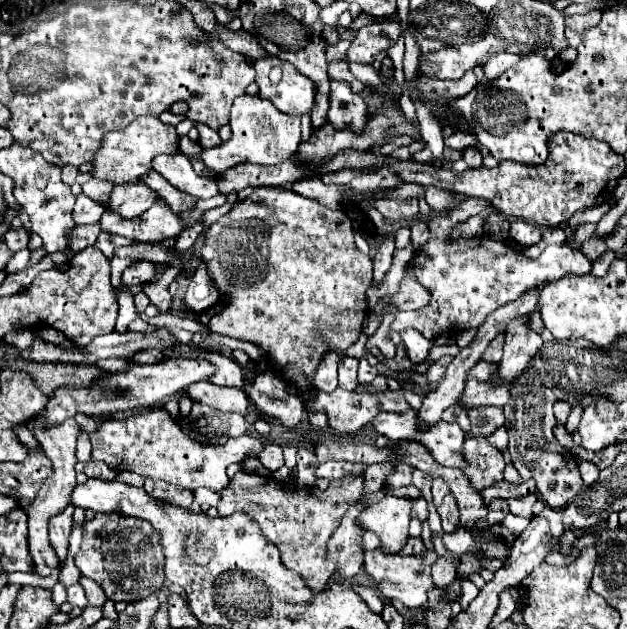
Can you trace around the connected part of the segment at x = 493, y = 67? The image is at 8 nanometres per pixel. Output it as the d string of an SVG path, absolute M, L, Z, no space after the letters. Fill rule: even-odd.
M496 53L492 55L486 63L484 63L484 77L486 79L496 79L498 75L502 75L502 71L510 69L514 63L518 63L518 55L514 53Z

